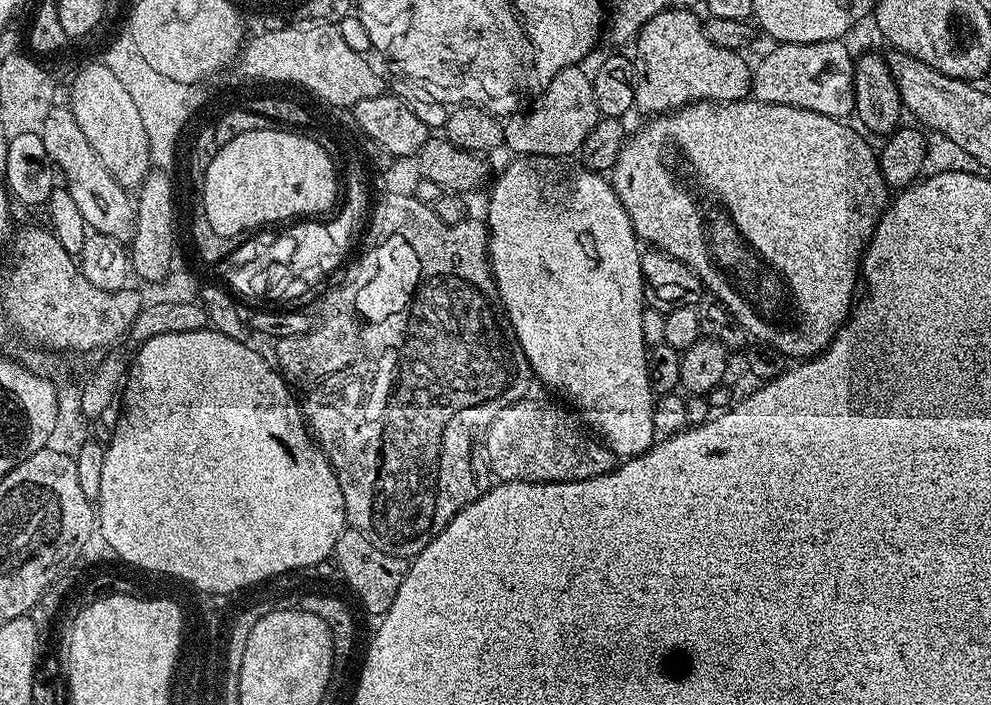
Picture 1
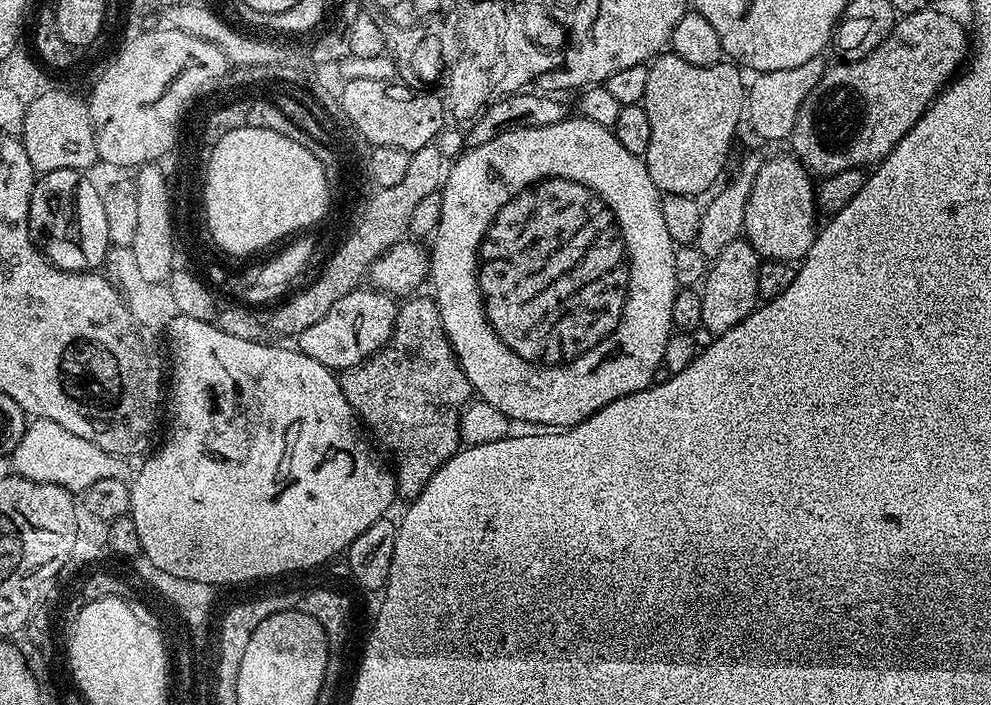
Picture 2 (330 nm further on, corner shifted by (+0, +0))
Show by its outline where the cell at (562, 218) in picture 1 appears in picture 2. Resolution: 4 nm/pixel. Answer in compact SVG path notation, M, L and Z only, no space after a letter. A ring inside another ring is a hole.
M579 114L573 115L562 122L554 122L554 126L534 126L533 128L517 126L509 128L508 131L498 134L498 138L490 138L490 142L482 142L482 146L474 146L464 150L464 153L453 164L451 161L450 167L447 169L442 181L440 221L430 240L430 243L432 243L432 248L430 244L430 285L432 284L433 292L431 292L431 295L438 306L438 314L442 318L442 326L446 330L446 338L452 343L454 354L470 382L473 393L479 399L489 403L490 406L500 408L502 414L508 416L512 422L525 420L526 423L532 424L528 426L543 426L548 430L559 430L562 428L572 428L578 422L582 422L586 418L593 416L598 410L602 410L602 406L606 406L626 394L640 392L657 379L658 373L665 363L664 351L668 348L668 339L674 336L670 309L674 307L674 298L678 291L678 285L674 278L674 254L678 245L675 244L670 238L670 234L666 231L666 222L662 219L662 206L660 205L661 195L654 186L654 182L650 182L648 168L644 165L641 157L630 154L630 150L625 150L622 147L622 142L618 142L618 138L611 128L598 126L598 122L590 122Z

